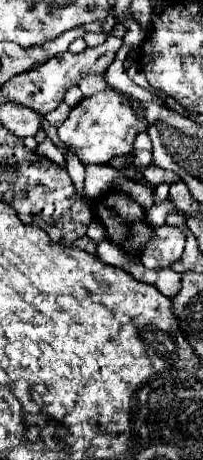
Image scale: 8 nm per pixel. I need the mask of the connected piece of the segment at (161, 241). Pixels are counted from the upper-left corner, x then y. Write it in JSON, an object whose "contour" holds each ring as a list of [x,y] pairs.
{"contour":[[[161,225],[153,227],[153,239],[149,239],[149,247],[141,251],[141,261],[149,269],[169,267],[173,261],[181,259],[187,235],[179,227]]]}

